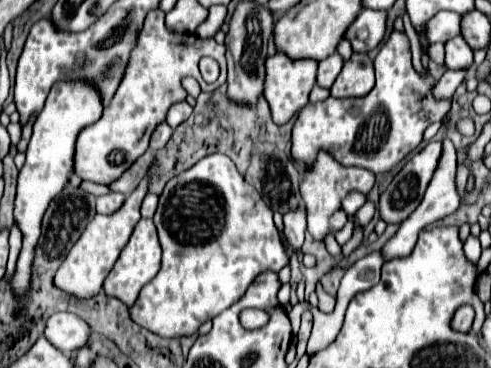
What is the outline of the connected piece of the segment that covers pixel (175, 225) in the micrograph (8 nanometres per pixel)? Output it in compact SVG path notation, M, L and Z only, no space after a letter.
M223 153L203 157L197 161L197 165L173 177L159 197L159 207L153 221L163 247L161 269L141 289L139 299L129 307L129 315L137 325L165 339L197 333L205 321L217 317L221 311L233 305L261 273L279 273L283 265L287 265L287 253L273 223L273 211Z

